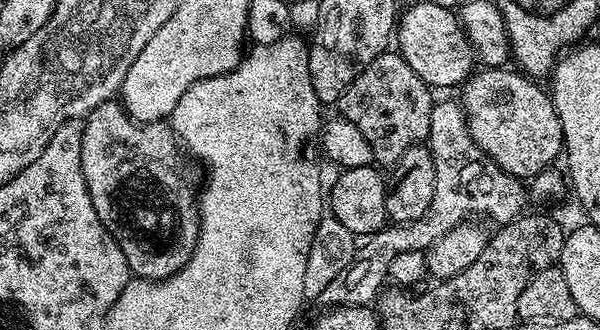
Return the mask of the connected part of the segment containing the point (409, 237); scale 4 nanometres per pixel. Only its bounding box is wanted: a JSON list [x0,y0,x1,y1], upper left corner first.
[318,99,529,308]

